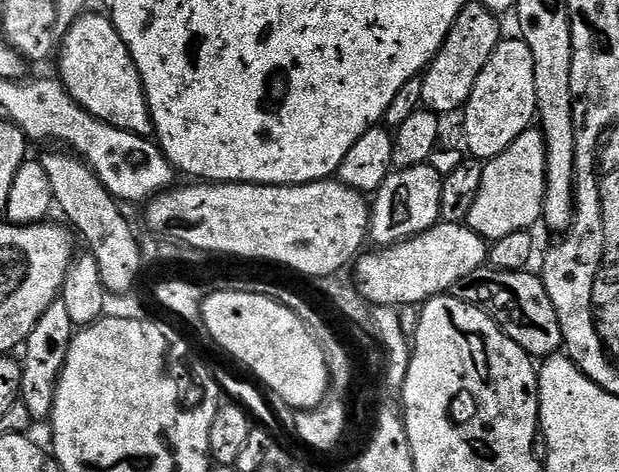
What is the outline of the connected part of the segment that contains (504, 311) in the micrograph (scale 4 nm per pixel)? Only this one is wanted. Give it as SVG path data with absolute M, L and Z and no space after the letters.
M482 268L471 272L471 276L463 276L463 280L453 286L451 293L453 297L487 312L500 324L501 331L519 344L519 348L523 348L534 359L544 360L562 349L559 316L540 277L536 273L529 273L528 269Z

